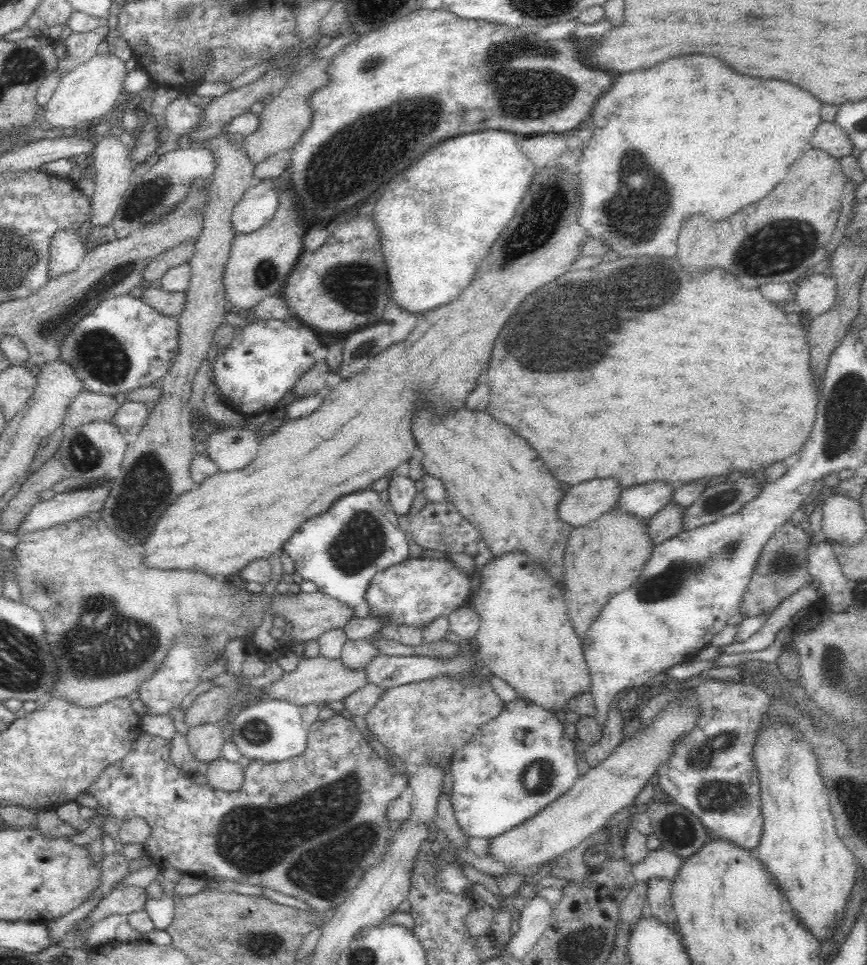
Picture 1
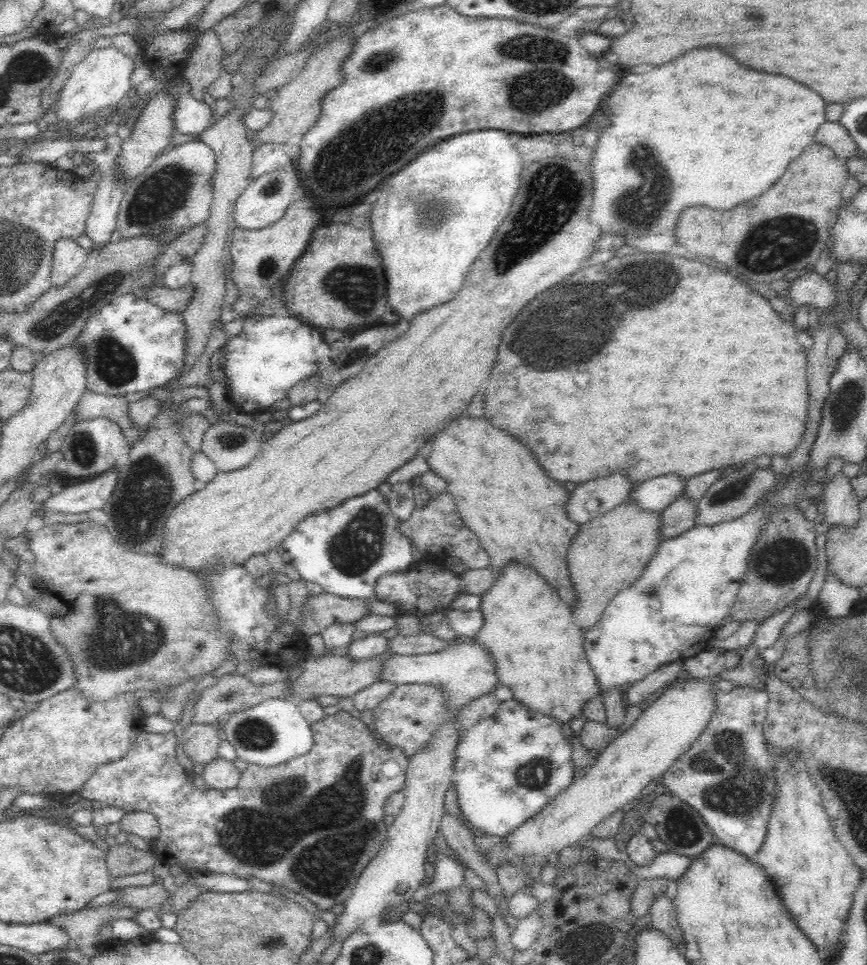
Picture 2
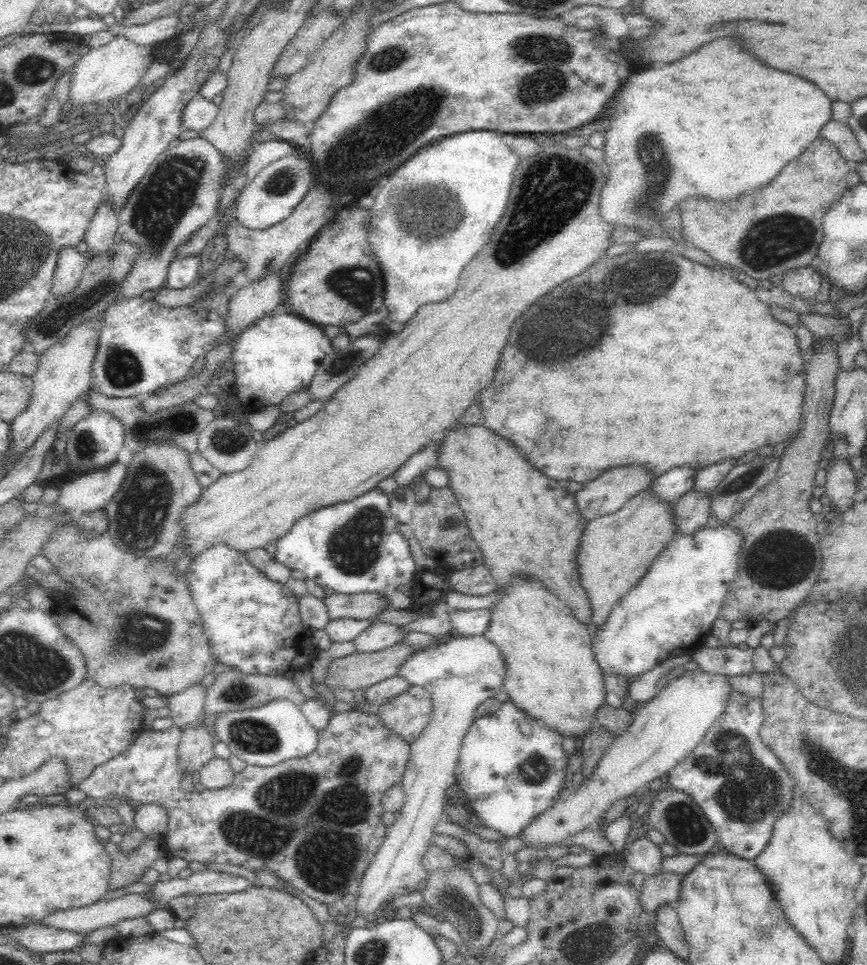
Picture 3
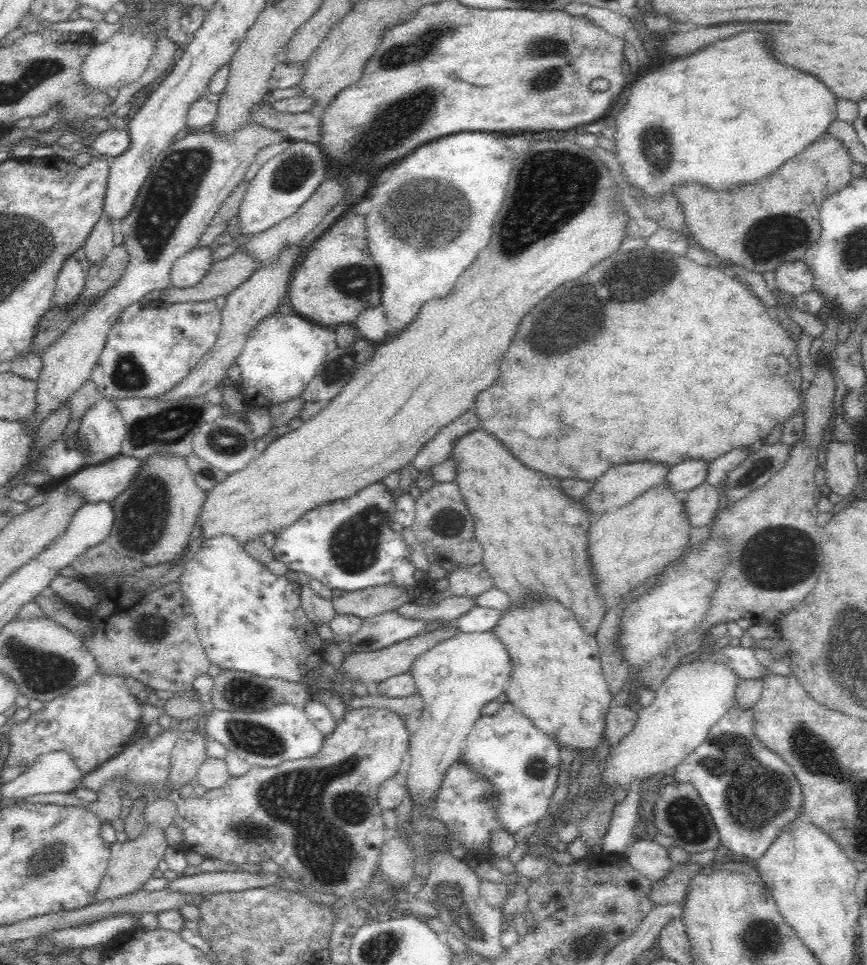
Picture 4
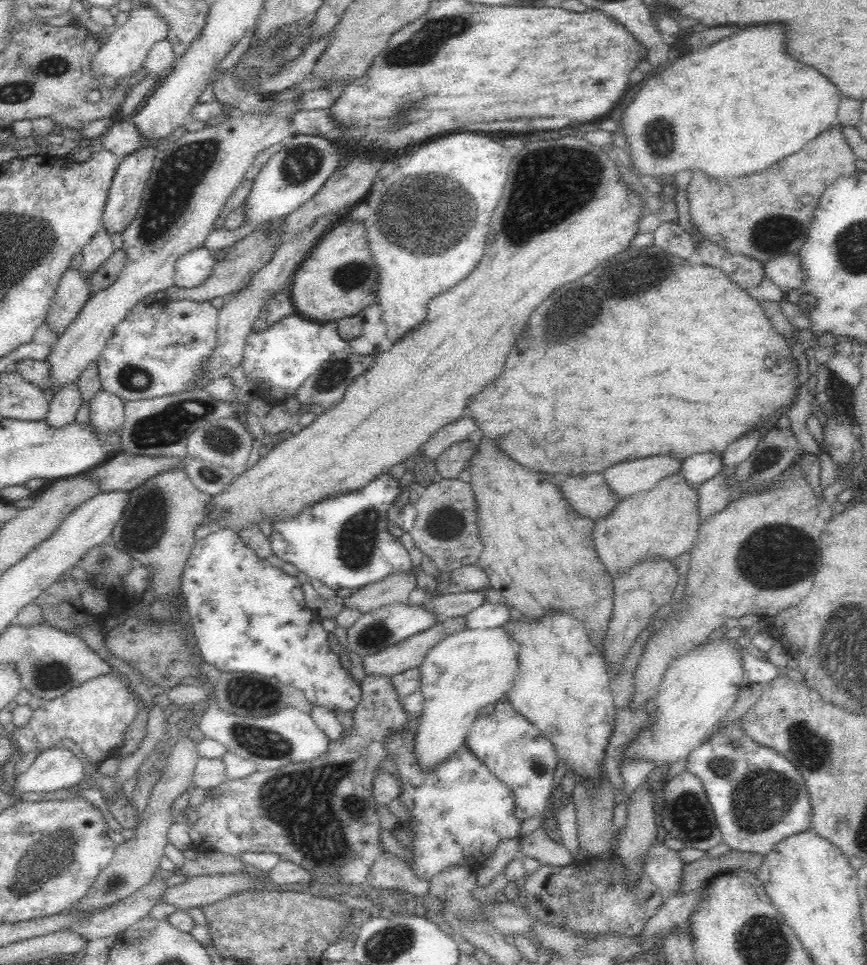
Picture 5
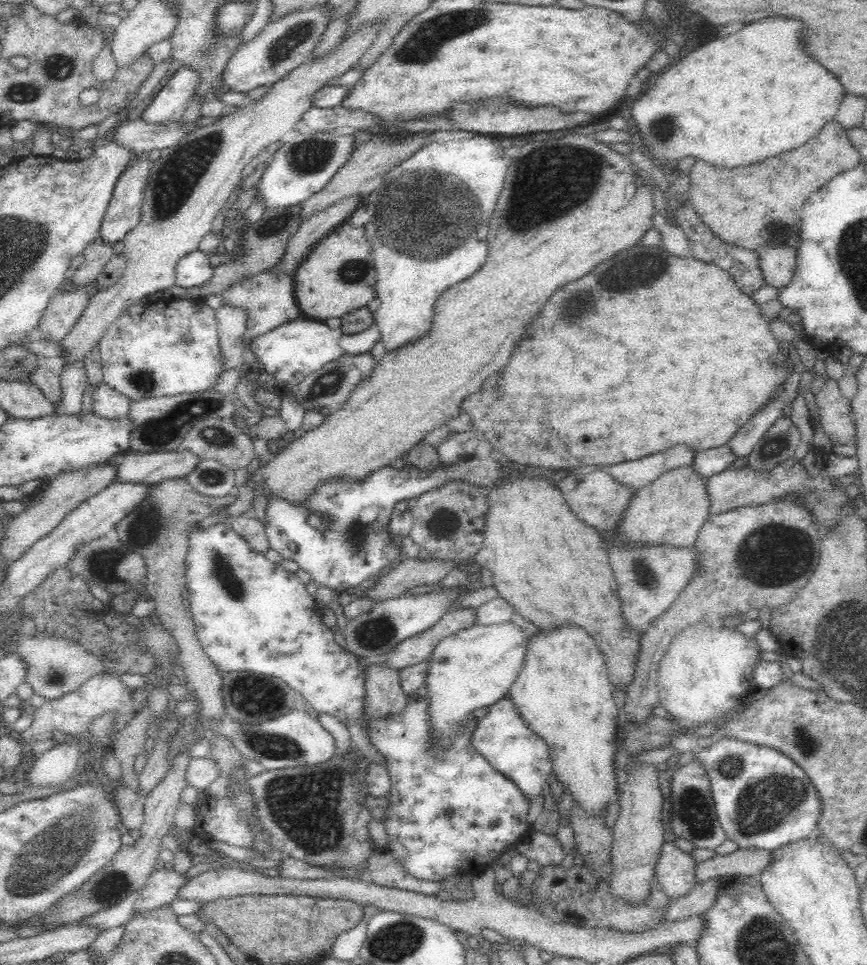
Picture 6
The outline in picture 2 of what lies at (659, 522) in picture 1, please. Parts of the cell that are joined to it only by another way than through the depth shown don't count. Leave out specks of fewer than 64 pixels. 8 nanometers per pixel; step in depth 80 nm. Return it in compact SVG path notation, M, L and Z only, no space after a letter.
M682 495L661 510L661 525L659 526L661 539L665 541L698 525L695 524L697 504L698 500Z

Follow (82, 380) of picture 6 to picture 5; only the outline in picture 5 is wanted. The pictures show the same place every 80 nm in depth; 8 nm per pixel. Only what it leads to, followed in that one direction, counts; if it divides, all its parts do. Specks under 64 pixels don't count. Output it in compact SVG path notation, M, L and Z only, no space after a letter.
M79 381L70 382L66 387L61 389L60 393L54 395L50 401L49 412L43 418L48 426L53 428L62 428L75 419L75 416L80 409L82 397L80 397Z

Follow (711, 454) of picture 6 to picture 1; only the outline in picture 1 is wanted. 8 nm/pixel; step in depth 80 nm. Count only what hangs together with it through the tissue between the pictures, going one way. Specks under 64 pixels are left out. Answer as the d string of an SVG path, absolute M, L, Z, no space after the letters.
M646 482L625 488L618 497L615 508L629 512L639 518L651 518L663 506L671 502L671 496L682 484L667 482Z

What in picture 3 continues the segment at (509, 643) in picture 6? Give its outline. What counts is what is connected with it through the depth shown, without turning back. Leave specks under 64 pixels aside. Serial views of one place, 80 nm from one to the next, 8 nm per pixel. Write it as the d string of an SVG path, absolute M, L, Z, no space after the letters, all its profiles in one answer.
M452 634L431 649L416 651L398 667L398 676L405 678L412 685L424 687L430 693L432 714L424 732L410 744L408 762L400 782L405 794L403 808L396 815L394 824L387 827L384 841L360 882L358 897L353 905L356 906L357 914L361 914L362 917L366 918L369 914L374 914L378 908L383 908L390 898L414 893L419 888L419 884L425 882L427 871L422 865L422 860L432 845L436 824L439 824L444 817L443 807L446 804L444 794L455 780L455 766L459 759L463 738L476 720L476 708L484 700L495 697L502 690L504 673L505 662L500 649L481 634L476 636Z

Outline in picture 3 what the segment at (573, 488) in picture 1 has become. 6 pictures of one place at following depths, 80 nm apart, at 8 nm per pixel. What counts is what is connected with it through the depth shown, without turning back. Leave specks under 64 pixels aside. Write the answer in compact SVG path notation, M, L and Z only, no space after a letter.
M642 467L614 468L604 472L583 487L575 495L575 503L582 520L616 512L634 495L649 488L655 479L652 470Z

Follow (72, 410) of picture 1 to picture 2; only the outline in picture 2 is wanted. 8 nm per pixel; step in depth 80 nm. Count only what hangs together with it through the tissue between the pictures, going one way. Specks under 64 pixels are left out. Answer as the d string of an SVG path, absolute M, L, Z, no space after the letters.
M87 390L72 414L76 414L77 422L92 420L92 418L107 418L118 423L127 440L127 446L131 447L144 434L148 426L148 424L137 426L129 421L128 406L131 401L132 397L129 396L108 396Z

